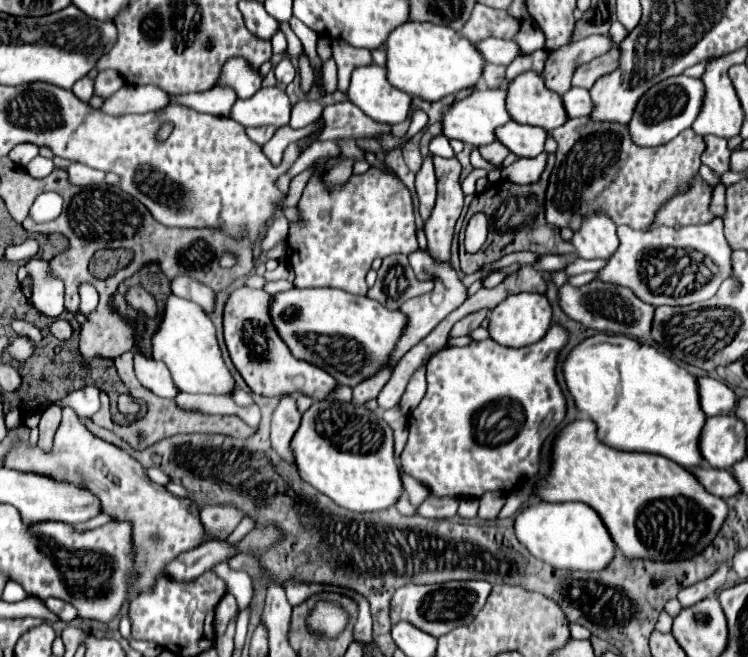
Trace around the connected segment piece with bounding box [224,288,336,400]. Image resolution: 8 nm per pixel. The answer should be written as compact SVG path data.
M238 288L226 300L226 306L224 306L224 342L226 342L232 364L236 366L236 370L240 372L244 382L250 386L250 390L254 394L258 394L258 396L274 396L274 398L278 398L282 394L302 392L302 394L308 394L308 396L318 398L318 400L328 398L330 392L336 388L336 380L328 372L324 372L324 370L320 370L320 368L316 368L316 366L312 366L308 362L296 360L288 352L288 346L280 340L278 332L274 330L274 326L270 322L268 306L270 306L270 296L264 290L254 290L254 288Z

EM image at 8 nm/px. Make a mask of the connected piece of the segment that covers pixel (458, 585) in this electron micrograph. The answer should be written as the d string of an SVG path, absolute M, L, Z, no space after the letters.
M482 580L468 582L446 582L446 584L406 584L398 588L390 600L390 618L392 622L406 620L426 634L440 638L458 626L470 624L476 614L486 604L486 598L492 590L492 584Z

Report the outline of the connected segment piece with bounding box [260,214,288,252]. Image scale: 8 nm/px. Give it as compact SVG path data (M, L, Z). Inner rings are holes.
M280 214L280 216L276 216L276 218L272 220L272 224L268 224L264 236L260 238L260 250L262 250L262 252L270 250L276 242L286 240L286 234L288 234L288 220L286 220L284 214Z

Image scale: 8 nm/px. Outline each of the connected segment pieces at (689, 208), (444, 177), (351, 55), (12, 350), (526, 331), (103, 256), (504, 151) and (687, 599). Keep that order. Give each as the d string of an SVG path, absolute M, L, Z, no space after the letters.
M696 174L696 180L690 184L688 192L682 192L680 196L674 196L660 208L660 216L656 216L656 224L652 228L660 226L690 226L690 224L708 224L714 216L708 208L712 198L712 188L706 180Z
M434 158L434 170L436 170L436 180L438 180L438 198L436 206L430 214L430 218L424 224L424 234L428 240L428 252L432 260L436 262L450 262L450 246L452 246L452 236L454 236L454 226L456 220L460 218L462 204L464 204L464 194L460 188L460 162L456 158Z
M332 42L332 52L334 52L334 60L336 60L338 75L338 90L346 92L348 90L348 80L350 74L356 66L366 66L372 64L372 56L370 50L362 50L362 48L352 48L346 42Z
M18 336L10 342L7 351L16 360L26 362L34 354L34 344L26 336Z
M520 292L508 296L508 300L502 300L496 308L490 312L490 324L488 324L488 334L494 342L510 348L522 348L528 344L534 344L544 336L550 328L552 322L552 308L546 300L544 294L530 294L530 292Z
M100 250L92 258L90 272L94 276L108 276L108 274L114 274L116 270L124 268L124 264L128 264L130 260L132 260L130 250Z
M498 142L484 144L484 146L480 146L478 150L480 150L480 156L482 156L486 162L490 162L490 164L500 164L500 162L504 162L504 158L510 154L508 148L504 148L504 146L498 144Z
M720 564L720 568L718 568L712 576L704 578L704 580L700 580L700 582L688 586L688 588L682 588L682 590L678 592L680 604L682 604L684 608L688 608L688 606L694 606L696 602L700 602L700 600L704 600L704 598L716 594L716 590L720 590L720 588L724 586L726 574L728 574L728 564Z

